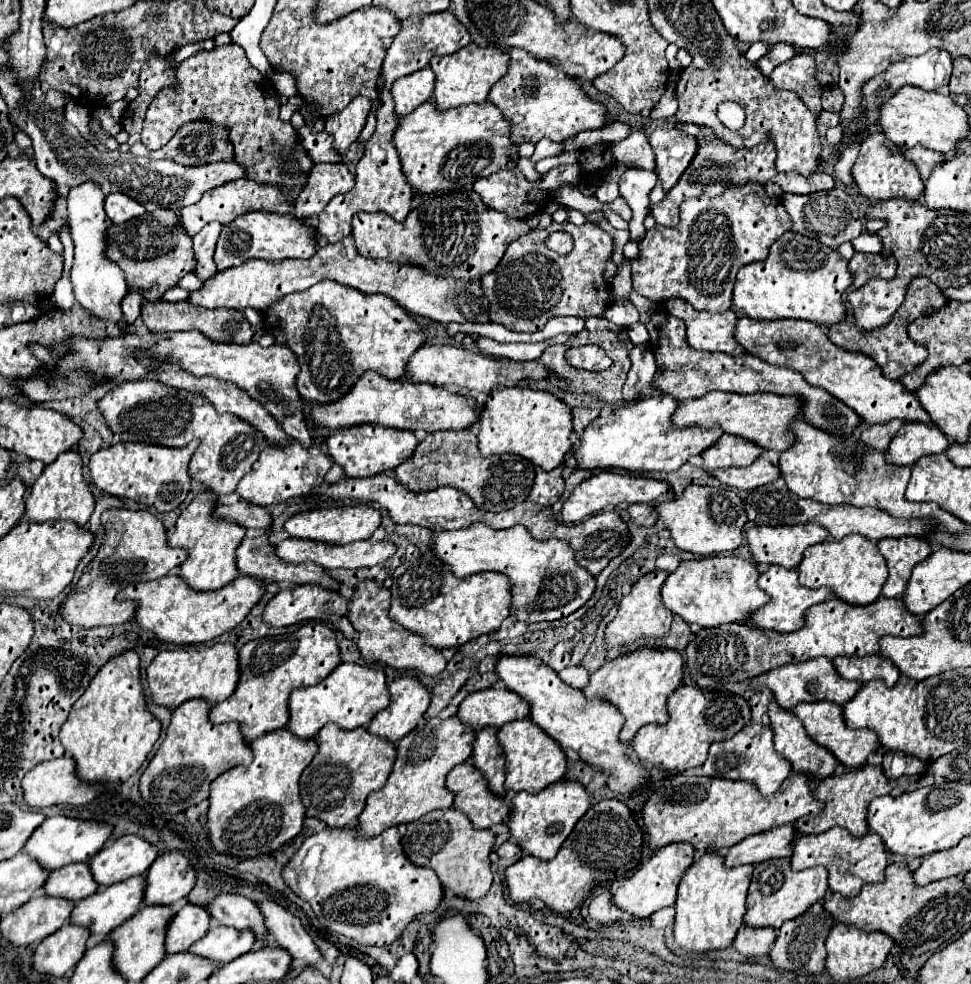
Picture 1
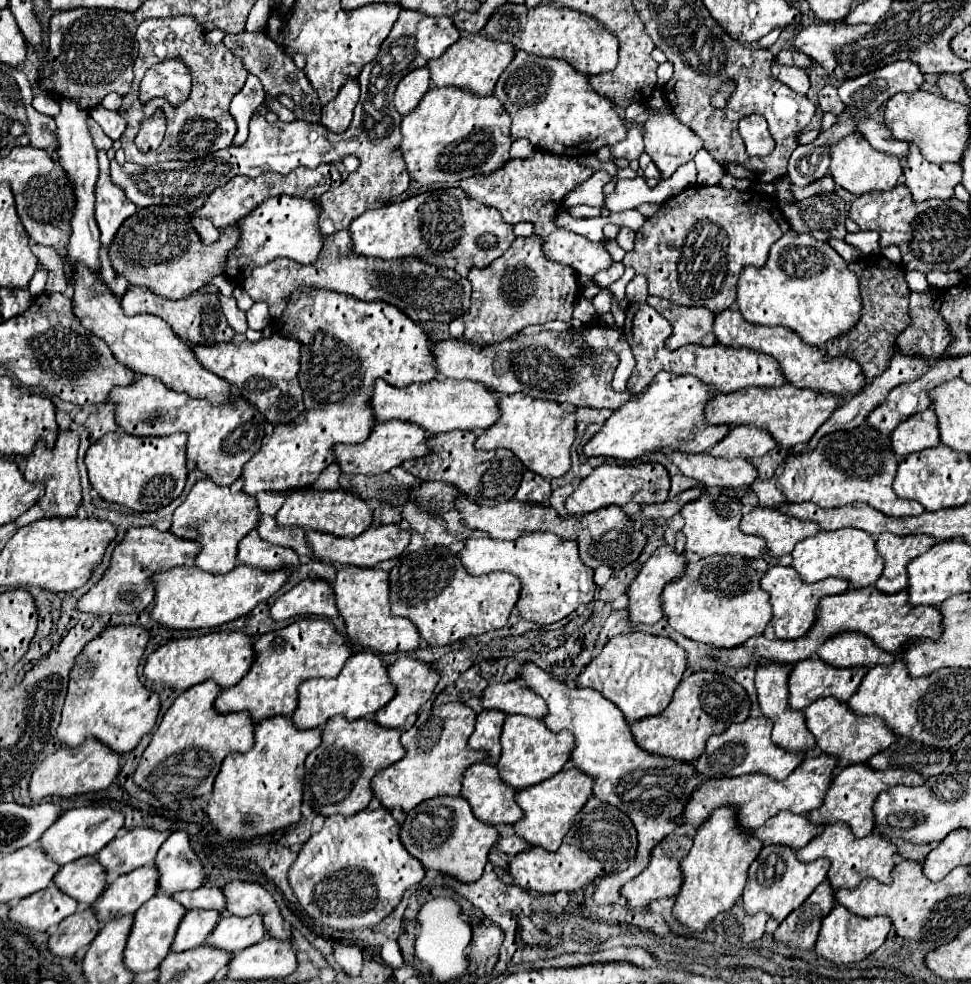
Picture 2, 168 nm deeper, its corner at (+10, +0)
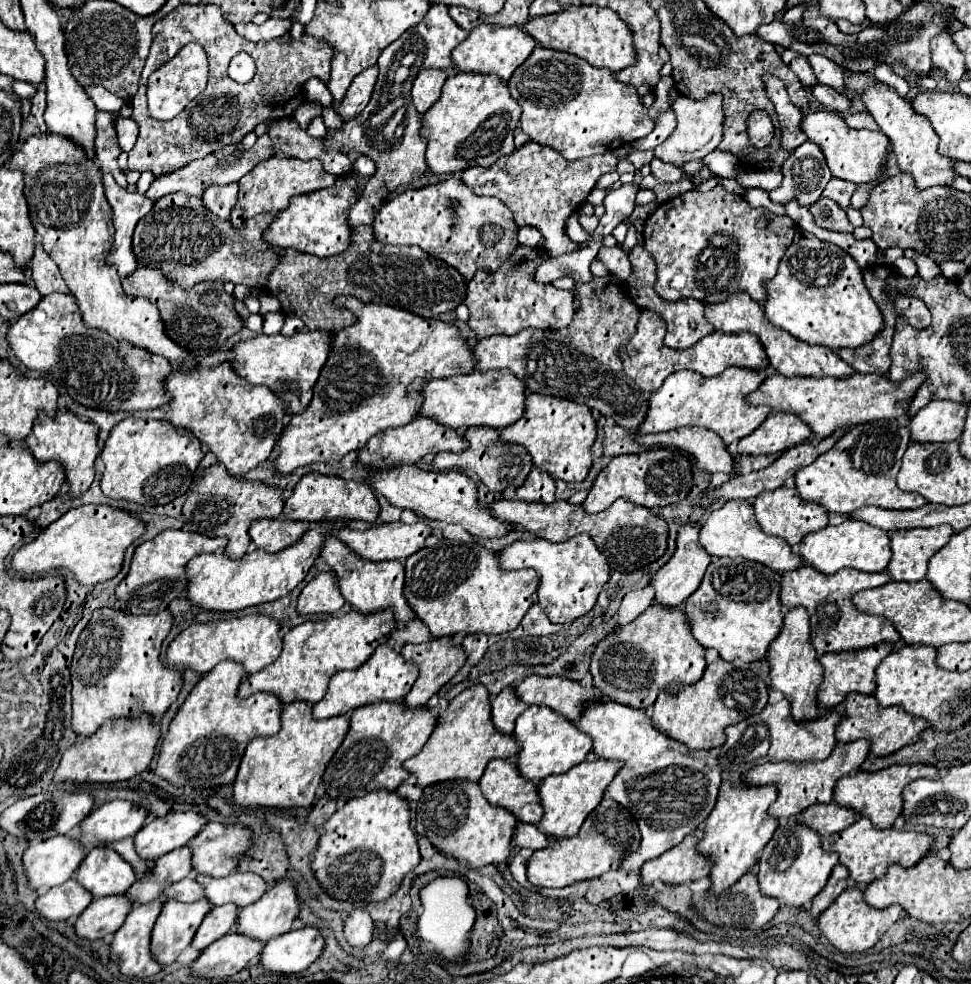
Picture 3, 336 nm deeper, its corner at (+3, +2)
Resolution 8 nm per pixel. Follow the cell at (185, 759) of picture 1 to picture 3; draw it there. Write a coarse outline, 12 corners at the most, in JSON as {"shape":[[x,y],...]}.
{"shape":[[245,671],[199,679],[161,743],[173,787],[233,783],[247,743],[277,735],[281,701],[237,699]]}

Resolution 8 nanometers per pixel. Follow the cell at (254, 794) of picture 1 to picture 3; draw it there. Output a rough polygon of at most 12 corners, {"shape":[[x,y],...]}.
{"shape":[[285,705],[247,745],[233,805],[311,807],[349,719]]}

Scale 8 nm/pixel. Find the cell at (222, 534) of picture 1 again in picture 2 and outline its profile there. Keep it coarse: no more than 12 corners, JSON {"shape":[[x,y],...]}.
{"shape":[[210,479],[174,511],[176,537],[198,541],[196,567],[228,573],[260,521],[258,503]]}

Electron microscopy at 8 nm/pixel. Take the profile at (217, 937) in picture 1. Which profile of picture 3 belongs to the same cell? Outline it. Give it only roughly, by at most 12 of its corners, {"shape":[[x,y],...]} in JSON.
{"shape":[[283,879],[239,911],[239,935],[265,943],[287,933],[299,901]]}

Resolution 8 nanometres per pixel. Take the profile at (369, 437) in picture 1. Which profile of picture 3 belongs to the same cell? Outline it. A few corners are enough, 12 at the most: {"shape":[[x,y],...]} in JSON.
{"shape":[[427,417],[385,429],[357,461],[385,469],[427,453],[459,453],[467,441]]}

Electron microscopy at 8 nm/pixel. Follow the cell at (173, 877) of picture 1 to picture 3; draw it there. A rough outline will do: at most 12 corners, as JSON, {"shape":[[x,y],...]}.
{"shape":[[207,823],[187,847],[195,875],[227,877],[251,843],[241,825]]}

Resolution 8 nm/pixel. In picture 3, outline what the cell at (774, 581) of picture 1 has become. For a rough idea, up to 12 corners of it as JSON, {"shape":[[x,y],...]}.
{"shape":[[809,565],[781,575],[781,605],[805,607],[819,655],[897,645],[881,617],[851,595],[889,583],[887,571]]}

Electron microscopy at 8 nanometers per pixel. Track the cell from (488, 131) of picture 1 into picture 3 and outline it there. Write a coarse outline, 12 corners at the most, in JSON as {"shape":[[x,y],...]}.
{"shape":[[495,75],[447,77],[423,113],[435,175],[515,151],[521,107]]}

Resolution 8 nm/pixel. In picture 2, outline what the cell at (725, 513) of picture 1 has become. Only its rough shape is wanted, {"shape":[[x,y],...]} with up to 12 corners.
{"shape":[[706,493],[682,509],[686,551],[758,559],[740,531],[736,495]]}

